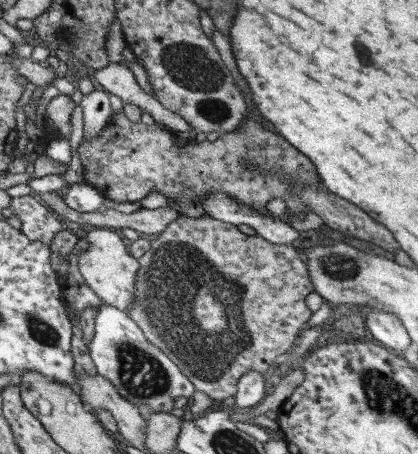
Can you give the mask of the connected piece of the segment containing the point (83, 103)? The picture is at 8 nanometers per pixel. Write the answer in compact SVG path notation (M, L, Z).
M98 86L94 91L83 95L78 103L82 108L82 137L94 139L111 117L108 93Z

